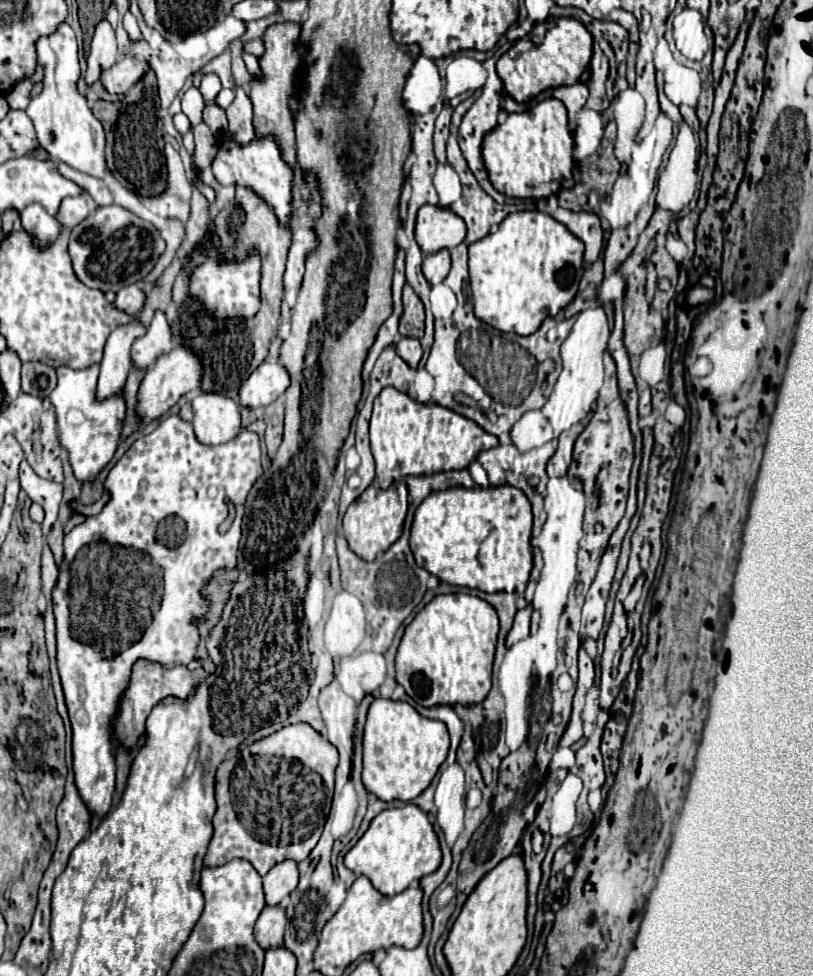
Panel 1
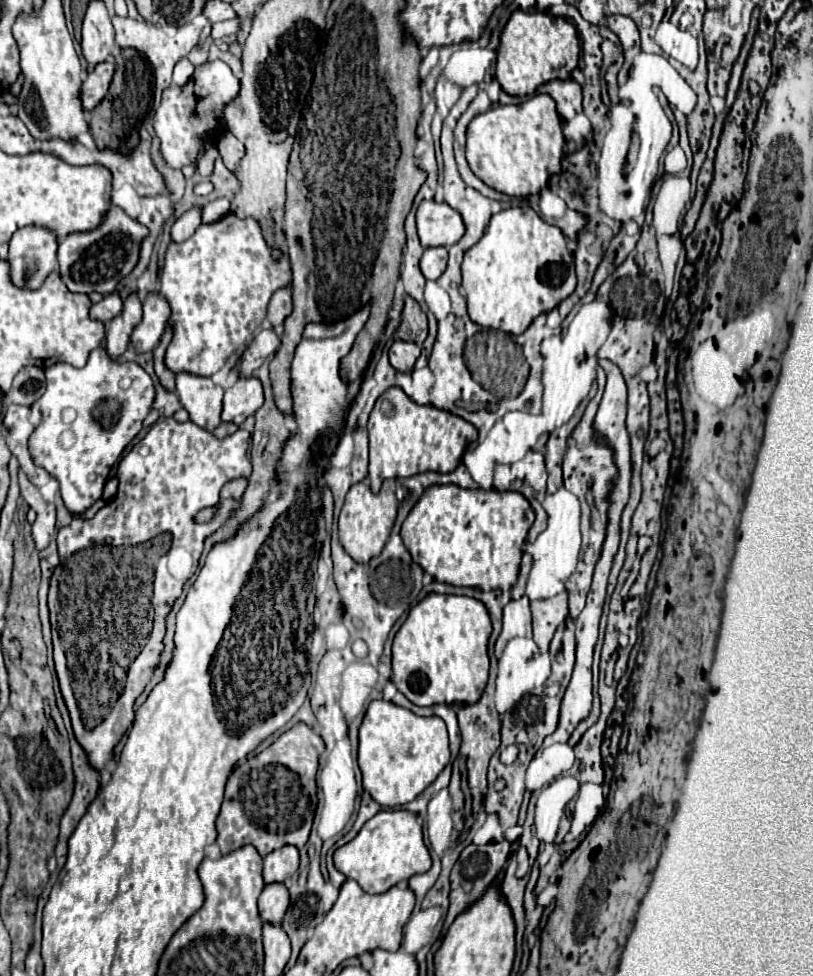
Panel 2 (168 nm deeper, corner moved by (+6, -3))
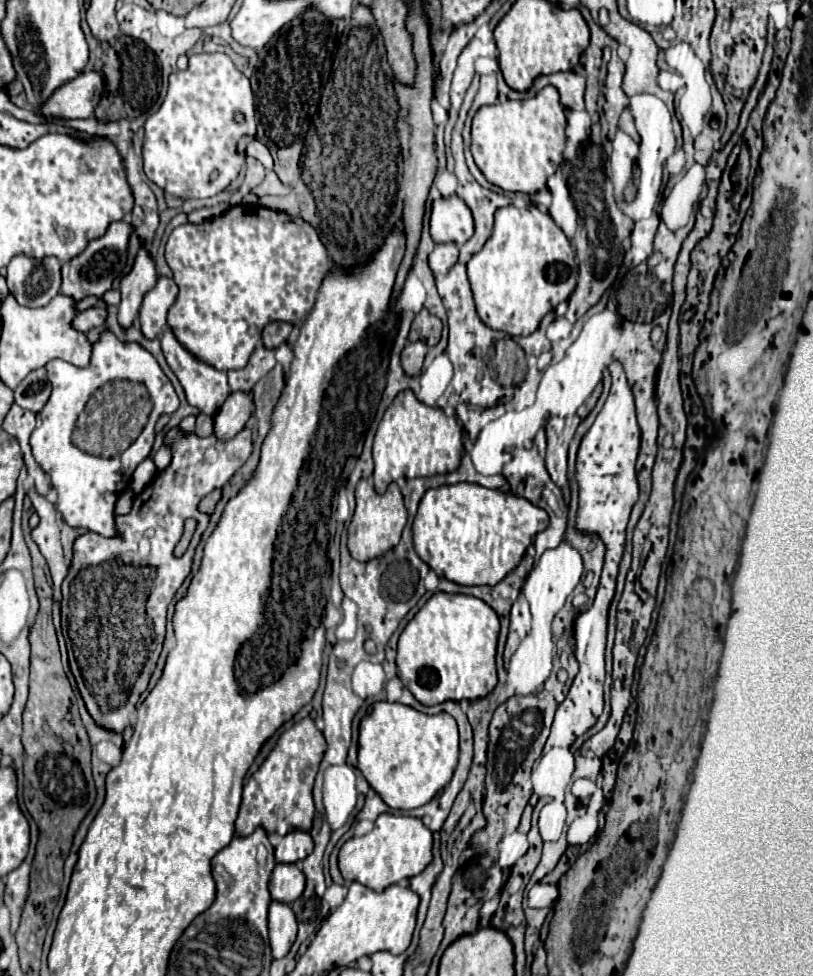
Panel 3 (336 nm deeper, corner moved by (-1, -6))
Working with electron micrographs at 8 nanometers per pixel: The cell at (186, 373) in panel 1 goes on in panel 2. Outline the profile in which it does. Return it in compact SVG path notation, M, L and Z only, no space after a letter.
M227 213L215 223L199 225L197 231L183 243L171 241L165 253L165 267L159 289L171 303L169 325L173 329L173 339L165 353L167 367L173 373L177 373L177 369L185 369L189 373L201 373L203 377L211 377L213 373L217 373L237 351L237 347L255 335L265 319L271 295L283 287L291 287L287 243L283 243L283 251L275 259L271 247L263 237L259 221L253 217L239 219L235 213Z

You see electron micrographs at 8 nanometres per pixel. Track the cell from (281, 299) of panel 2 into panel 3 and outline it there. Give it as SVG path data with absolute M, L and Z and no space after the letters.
M276 320L276 322L272 322L272 324L268 324L268 326L264 328L264 332L262 332L262 342L264 342L266 348L276 348L276 346L280 346L282 342L288 340L290 332L292 332L292 324L282 322L282 320Z

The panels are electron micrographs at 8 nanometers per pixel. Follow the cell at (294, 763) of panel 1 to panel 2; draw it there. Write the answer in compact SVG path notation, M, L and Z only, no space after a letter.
M297 723L263 753L241 761L235 767L227 781L225 801L217 817L217 843L223 855L247 843L253 845L263 857L265 853L271 853L287 843L297 845L299 849L307 843L317 805L315 773L323 751L323 739L305 723Z

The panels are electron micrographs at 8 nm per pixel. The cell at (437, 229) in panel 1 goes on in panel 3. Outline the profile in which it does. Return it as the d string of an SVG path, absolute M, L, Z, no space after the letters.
M454 194L450 198L432 202L430 234L436 244L454 242L462 246L474 234L470 208Z

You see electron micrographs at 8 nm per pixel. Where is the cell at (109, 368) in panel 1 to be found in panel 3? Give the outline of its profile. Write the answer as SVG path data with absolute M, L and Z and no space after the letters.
M140 250L132 272L122 278L122 286L120 286L122 302L118 308L118 322L124 330L130 328L134 324L134 320L138 318L142 300L144 300L146 292L156 286L156 280L158 280L158 276L156 276L156 268L154 268L150 254L146 250Z

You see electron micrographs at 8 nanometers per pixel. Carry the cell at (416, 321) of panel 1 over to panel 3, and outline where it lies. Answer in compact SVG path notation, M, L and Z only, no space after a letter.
M422 308L414 322L412 322L412 328L410 328L410 340L416 342L416 340L422 340L426 346L436 346L438 340L440 340L440 334L442 334L442 322L432 316L426 308Z

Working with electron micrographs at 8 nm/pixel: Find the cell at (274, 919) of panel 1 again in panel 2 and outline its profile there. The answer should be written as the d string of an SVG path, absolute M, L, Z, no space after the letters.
M267 883L259 895L259 913L263 921L273 921L275 925L281 923L285 909L289 905L289 891L283 883Z

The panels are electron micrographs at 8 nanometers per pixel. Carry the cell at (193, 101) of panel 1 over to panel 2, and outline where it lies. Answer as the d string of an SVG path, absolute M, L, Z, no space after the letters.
M183 57L183 59L179 59L179 63L175 65L175 69L173 69L173 83L177 83L177 85L183 85L187 79L189 79L189 75L193 73L193 63L187 59L187 57Z

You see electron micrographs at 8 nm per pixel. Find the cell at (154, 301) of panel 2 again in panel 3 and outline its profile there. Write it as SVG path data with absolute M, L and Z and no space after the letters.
M158 278L158 284L144 296L140 308L140 326L142 334L148 340L154 340L162 334L168 310L176 302L176 296L178 296L178 286L174 284L172 278Z

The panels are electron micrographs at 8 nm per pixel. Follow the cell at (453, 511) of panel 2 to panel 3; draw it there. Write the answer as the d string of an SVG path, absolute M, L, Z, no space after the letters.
M452 484L452 486L438 486L424 494L420 500L412 532L414 532L414 548L416 554L440 576L450 582L462 586L496 586L502 582L524 558L526 548L534 542L534 536L548 526L548 514L534 506L532 502L514 496L510 492L488 490L480 484Z

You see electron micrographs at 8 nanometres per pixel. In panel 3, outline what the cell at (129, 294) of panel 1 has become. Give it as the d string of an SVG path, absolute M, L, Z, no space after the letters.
M90 308L90 310L84 310L84 312L80 312L76 316L74 328L80 330L80 332L88 332L90 328L104 326L106 324L106 316L108 316L108 310L106 308Z

